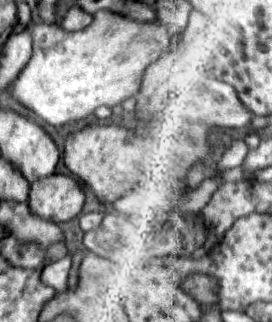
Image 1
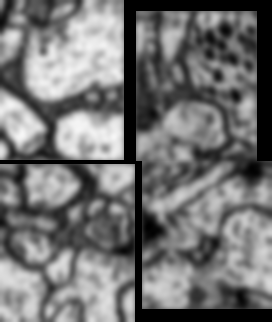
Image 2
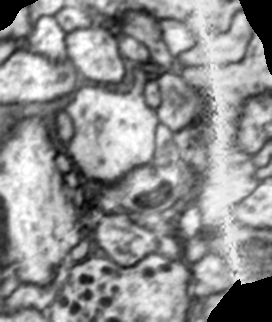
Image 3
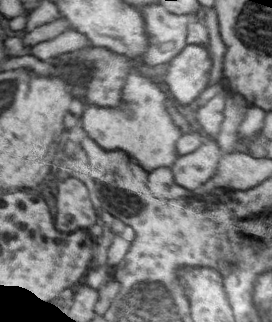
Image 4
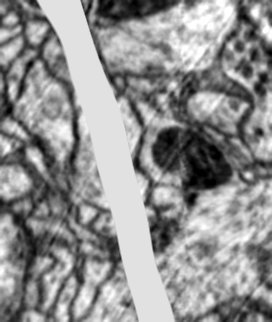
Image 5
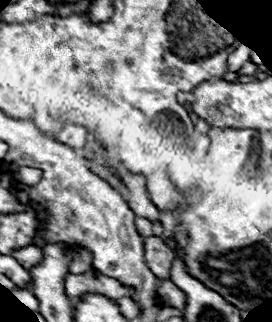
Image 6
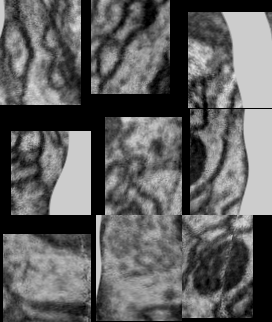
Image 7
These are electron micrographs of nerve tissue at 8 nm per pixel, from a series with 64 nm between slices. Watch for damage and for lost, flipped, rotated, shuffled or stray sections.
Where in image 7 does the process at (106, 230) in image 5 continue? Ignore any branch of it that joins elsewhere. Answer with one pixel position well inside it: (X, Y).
(29, 142)

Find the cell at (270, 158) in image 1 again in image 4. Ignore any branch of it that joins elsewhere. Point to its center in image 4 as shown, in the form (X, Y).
(86, 299)

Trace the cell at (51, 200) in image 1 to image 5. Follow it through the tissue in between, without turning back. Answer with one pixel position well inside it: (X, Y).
(6, 182)

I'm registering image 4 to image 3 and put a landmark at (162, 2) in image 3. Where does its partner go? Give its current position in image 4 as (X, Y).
(269, 97)

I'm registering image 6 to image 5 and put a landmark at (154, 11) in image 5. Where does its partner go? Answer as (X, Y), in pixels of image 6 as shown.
(241, 250)

